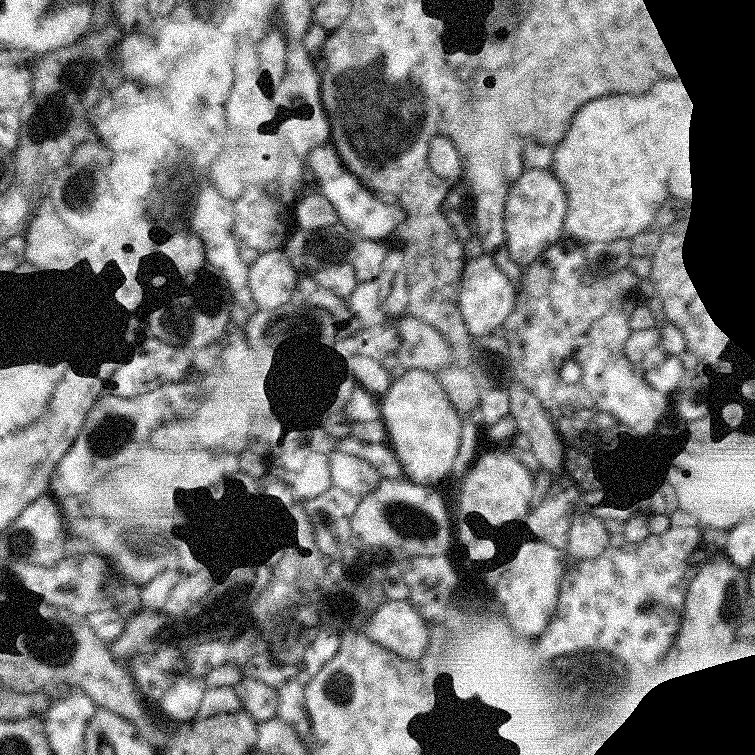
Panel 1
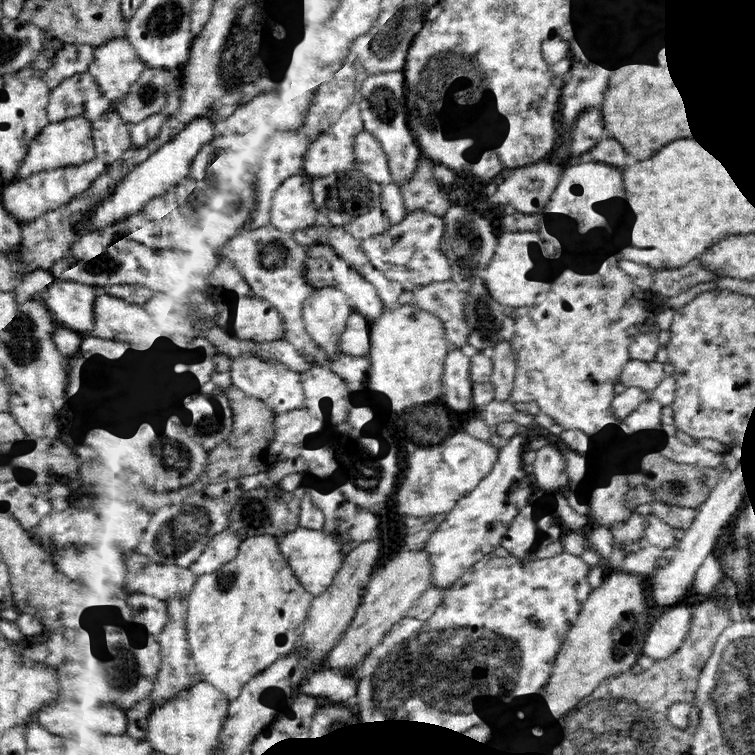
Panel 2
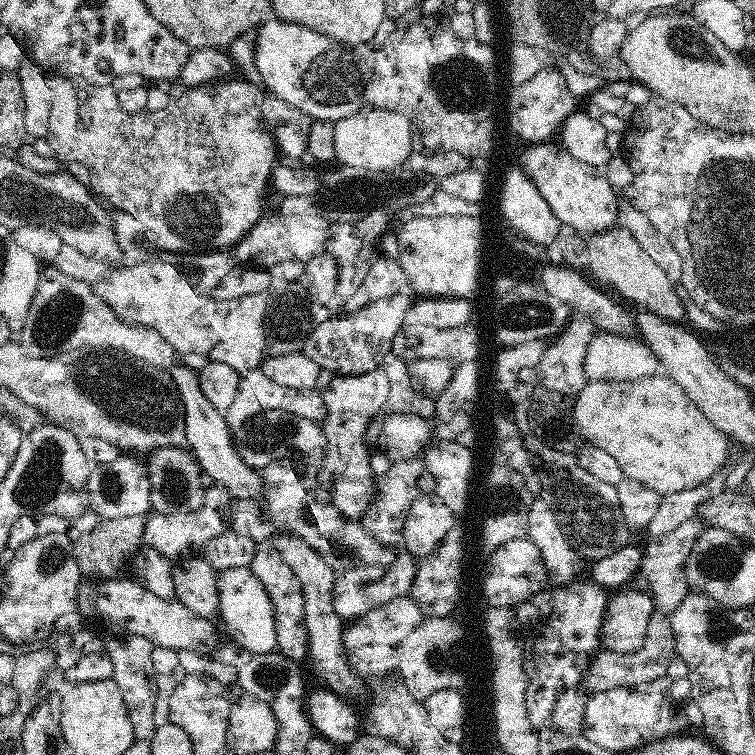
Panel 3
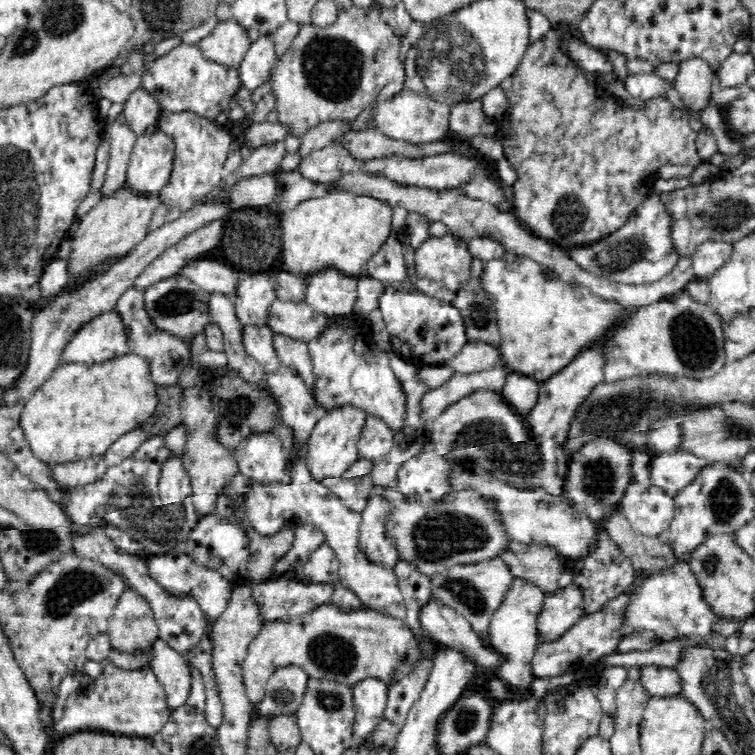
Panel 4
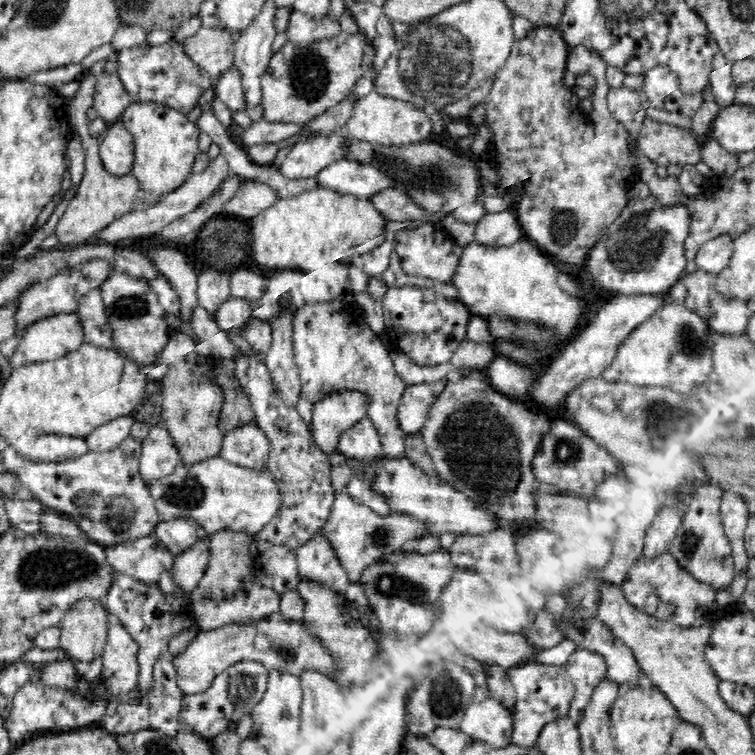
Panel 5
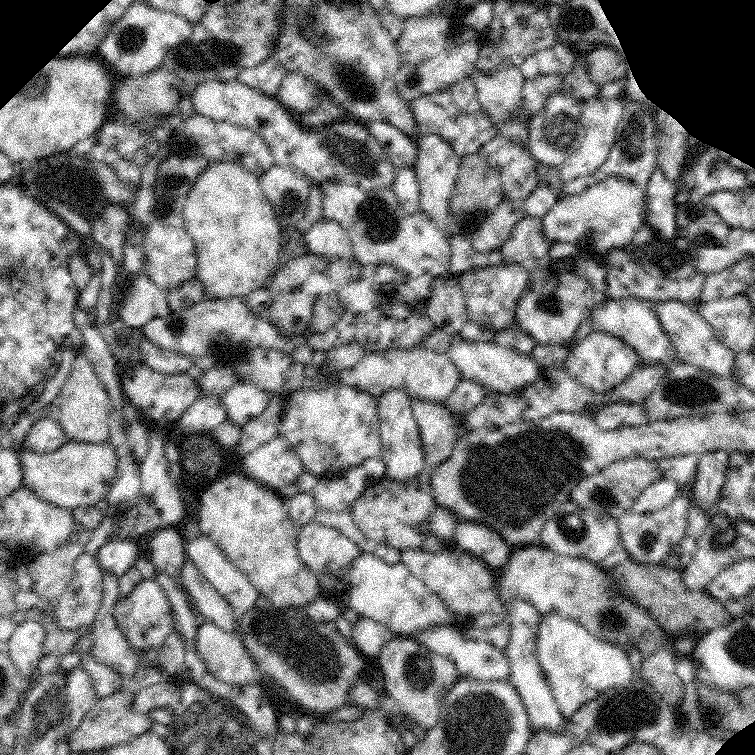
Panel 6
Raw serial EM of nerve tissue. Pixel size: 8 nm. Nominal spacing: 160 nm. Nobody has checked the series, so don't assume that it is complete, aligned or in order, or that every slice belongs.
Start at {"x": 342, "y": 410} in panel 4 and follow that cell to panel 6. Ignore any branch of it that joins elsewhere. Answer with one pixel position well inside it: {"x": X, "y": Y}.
{"x": 402, "y": 454}

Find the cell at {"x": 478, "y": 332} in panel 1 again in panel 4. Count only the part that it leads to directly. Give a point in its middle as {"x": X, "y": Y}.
{"x": 410, "y": 116}

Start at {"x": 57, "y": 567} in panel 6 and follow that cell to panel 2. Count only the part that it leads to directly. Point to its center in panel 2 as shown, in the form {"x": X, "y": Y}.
{"x": 608, "y": 506}

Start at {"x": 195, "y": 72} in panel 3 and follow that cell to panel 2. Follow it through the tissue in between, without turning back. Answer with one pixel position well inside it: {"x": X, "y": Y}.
{"x": 587, "y": 131}

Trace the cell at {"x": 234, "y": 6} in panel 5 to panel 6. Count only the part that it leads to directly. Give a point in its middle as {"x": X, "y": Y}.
{"x": 25, "y": 649}

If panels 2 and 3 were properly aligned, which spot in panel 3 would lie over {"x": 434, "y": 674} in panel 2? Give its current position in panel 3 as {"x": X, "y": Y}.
{"x": 739, "y": 255}

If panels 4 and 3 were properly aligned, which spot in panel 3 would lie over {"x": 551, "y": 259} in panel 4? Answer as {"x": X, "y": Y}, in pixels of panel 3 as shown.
{"x": 213, "y": 274}

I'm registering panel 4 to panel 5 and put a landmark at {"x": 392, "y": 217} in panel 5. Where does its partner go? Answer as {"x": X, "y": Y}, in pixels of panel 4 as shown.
{"x": 425, "y": 208}

